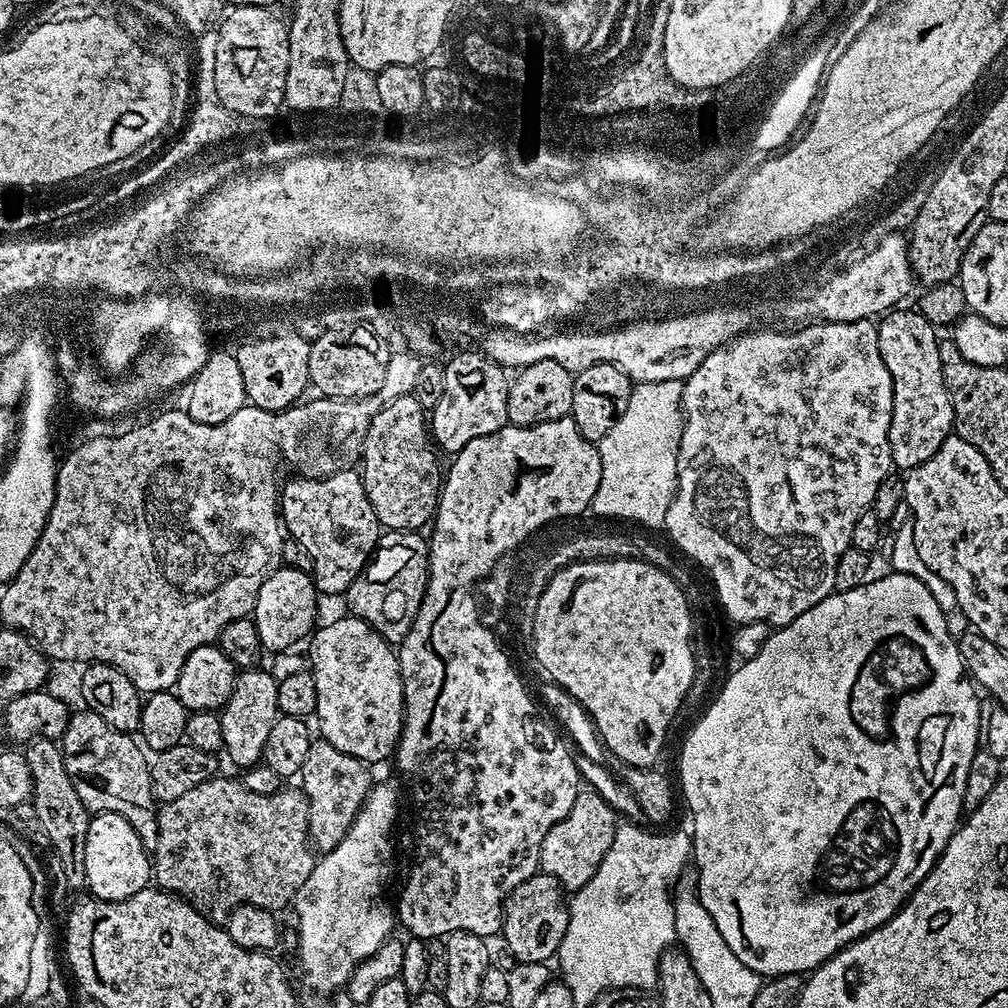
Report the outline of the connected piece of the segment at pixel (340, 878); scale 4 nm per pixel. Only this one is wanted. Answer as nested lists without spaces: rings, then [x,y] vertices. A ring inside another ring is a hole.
[[[373,783],[346,838],[342,838],[334,850],[323,853],[317,859],[310,878],[306,878],[306,882],[302,882],[302,890],[298,890],[294,909],[296,936],[300,939],[296,948],[296,956],[300,959],[300,980],[316,996],[328,998],[341,991],[357,965],[393,935],[394,908],[384,901],[384,883],[388,880],[388,863],[392,860],[392,827],[395,824],[395,790],[388,784]]]

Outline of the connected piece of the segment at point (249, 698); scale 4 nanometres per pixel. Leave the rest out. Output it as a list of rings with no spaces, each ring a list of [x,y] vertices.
[[[252,666],[237,675],[230,698],[218,712],[222,722],[223,755],[228,755],[237,764],[237,769],[253,768],[263,761],[266,738],[280,715],[277,702],[278,681],[270,671]]]

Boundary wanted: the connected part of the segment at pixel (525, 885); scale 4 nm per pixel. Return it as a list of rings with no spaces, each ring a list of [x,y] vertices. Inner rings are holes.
[[[537,871],[535,876],[526,878],[526,882],[518,882],[518,886],[514,886],[511,894],[504,899],[502,937],[515,963],[543,964],[559,953],[568,925],[568,905],[565,889],[561,888],[558,878],[545,872]]]

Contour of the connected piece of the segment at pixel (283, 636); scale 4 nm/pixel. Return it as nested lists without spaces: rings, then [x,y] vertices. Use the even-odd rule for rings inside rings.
[[[287,566],[277,567],[262,582],[258,590],[256,604],[250,613],[255,621],[261,649],[269,653],[287,652],[297,647],[299,640],[309,635],[317,627],[315,612],[317,598],[315,583],[309,573]]]

